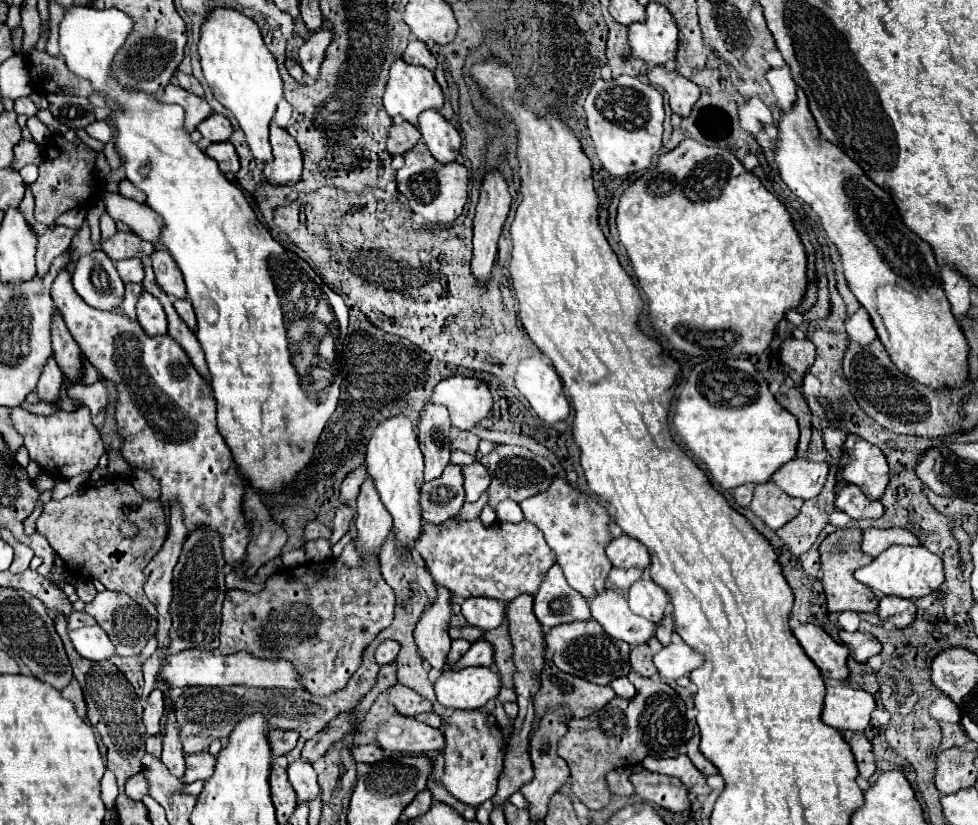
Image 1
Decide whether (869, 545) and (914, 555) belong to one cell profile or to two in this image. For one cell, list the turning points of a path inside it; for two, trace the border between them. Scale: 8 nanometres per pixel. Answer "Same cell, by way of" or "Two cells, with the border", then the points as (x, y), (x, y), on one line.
Two cells, with the border (874, 557), (877, 557), (881, 552), (883, 552), (883, 550), (889, 548), (889, 546), (920, 545)

